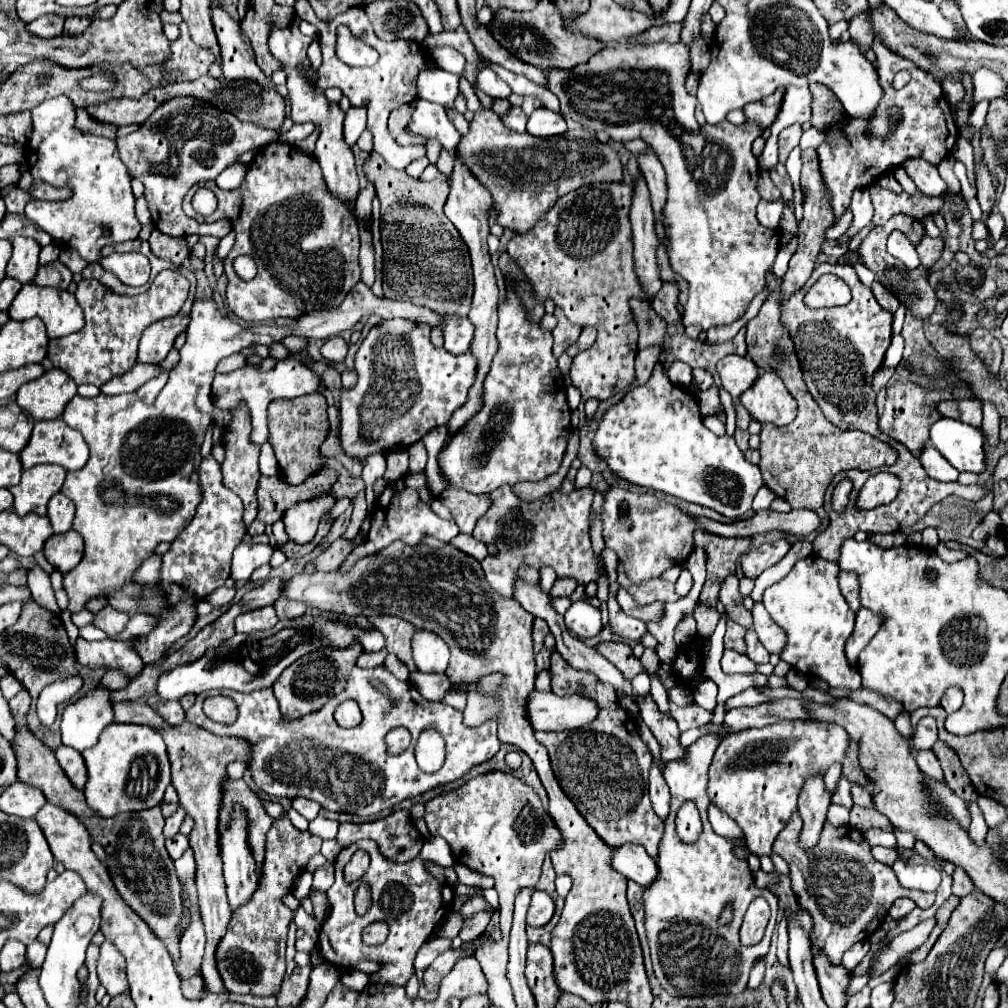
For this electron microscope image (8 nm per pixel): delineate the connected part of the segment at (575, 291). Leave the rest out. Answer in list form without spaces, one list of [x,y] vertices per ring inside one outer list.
[[[620,181],[620,183],[594,183],[594,185],[586,185],[586,187],[580,187],[580,189],[572,191],[572,193],[568,193],[568,195],[564,195],[564,197],[560,199],[560,203],[556,203],[556,205],[548,211],[548,215],[546,215],[544,219],[540,219],[530,231],[516,235],[516,237],[508,243],[508,255],[518,263],[518,267],[522,269],[522,273],[526,275],[526,279],[530,281],[530,285],[532,285],[532,295],[534,295],[534,299],[536,299],[538,303],[546,303],[548,299],[552,299],[554,305],[560,307],[560,309],[564,311],[564,315],[566,315],[572,323],[578,323],[580,327],[596,327],[596,331],[598,331],[596,343],[594,343],[590,349],[578,353],[578,355],[574,357],[572,369],[570,369],[570,379],[572,379],[572,383],[580,389],[582,399],[596,397],[596,399],[602,401],[602,399],[608,399],[608,397],[620,393],[622,389],[626,389],[626,387],[632,383],[632,379],[634,379],[634,357],[636,357],[636,353],[638,353],[638,349],[636,349],[636,343],[638,343],[638,327],[636,327],[636,321],[634,321],[634,315],[632,315],[632,309],[630,309],[630,297],[642,297],[644,301],[650,301],[650,303],[654,301],[654,297],[650,297],[650,295],[640,287],[638,275],[636,275],[636,271],[634,271],[636,267],[634,267],[632,229],[630,229],[630,219],[628,219],[630,203],[632,203],[632,185],[626,185],[626,183],[622,183],[622,181]]]

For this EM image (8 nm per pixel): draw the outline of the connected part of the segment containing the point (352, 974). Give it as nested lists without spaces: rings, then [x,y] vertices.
[[[348,971],[341,977],[344,987],[352,987],[352,989],[364,989],[368,985],[368,975],[362,971]]]

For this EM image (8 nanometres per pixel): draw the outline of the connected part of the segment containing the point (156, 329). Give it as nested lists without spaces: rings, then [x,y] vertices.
[[[180,267],[180,273],[184,277],[190,279],[192,289],[190,295],[184,303],[184,307],[180,309],[180,313],[172,315],[172,317],[164,317],[156,323],[152,323],[142,335],[140,339],[140,351],[138,351],[138,363],[160,363],[168,351],[172,349],[176,337],[188,327],[190,321],[190,307],[192,307],[192,299],[194,299],[194,287],[196,287],[196,277],[190,269]]]

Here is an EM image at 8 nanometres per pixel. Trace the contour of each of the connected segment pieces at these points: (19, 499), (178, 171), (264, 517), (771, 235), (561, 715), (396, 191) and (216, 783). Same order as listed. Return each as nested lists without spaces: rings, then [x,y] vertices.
[[[36,465],[24,469],[22,481],[8,491],[14,495],[14,511],[22,517],[30,511],[46,515],[46,505],[64,483],[66,471],[60,465]]]
[[[178,97],[158,107],[138,131],[118,137],[120,159],[130,175],[144,185],[144,197],[152,213],[152,223],[172,237],[186,235],[214,235],[224,237],[232,231],[228,219],[214,223],[198,223],[182,211],[182,199],[192,183],[216,179],[228,165],[232,165],[246,151],[260,151],[260,147],[278,141],[274,129],[264,129],[254,123],[244,123],[230,113],[210,111],[208,103],[192,97]]]
[[[332,469],[318,473],[318,475],[312,475],[300,485],[286,483],[282,475],[262,477],[258,481],[258,505],[260,505],[258,507],[258,519],[264,525],[272,525],[296,501],[302,501],[306,497],[312,499],[312,495],[328,491],[334,481],[336,481],[336,473]]]
[[[614,43],[590,57],[588,63],[572,69],[548,69],[546,87],[560,99],[560,113],[578,121],[592,131],[604,131],[612,141],[644,139],[666,171],[668,203],[666,203],[666,231],[670,237],[670,265],[688,281],[690,295],[684,307],[682,323],[700,325],[704,331],[718,325],[730,325],[740,319],[752,299],[766,287],[766,271],[772,267],[780,247],[780,231],[762,227],[756,219],[756,205],[760,201],[756,183],[760,177],[758,161],[752,153],[752,143],[760,137],[762,125],[746,121],[744,125],[728,123],[728,135],[706,135],[706,129],[694,119],[696,97],[684,89],[688,67],[688,49],[684,45],[630,45]]]
[[[534,691],[528,699],[528,717],[536,731],[572,731],[592,723],[598,711],[598,703],[586,695],[558,697]]]
[[[374,151],[368,155],[368,159],[364,161],[364,175],[366,179],[376,187],[376,195],[380,199],[380,205],[382,205],[382,221],[380,221],[380,229],[382,229],[382,247],[384,247],[384,277],[382,277],[382,287],[384,287],[384,297],[386,299],[396,299],[396,301],[406,301],[410,299],[410,303],[416,303],[416,305],[424,305],[432,311],[440,311],[440,315],[460,315],[460,317],[466,317],[468,315],[468,309],[470,309],[470,301],[472,301],[472,265],[470,265],[470,255],[468,255],[468,247],[464,243],[464,239],[460,237],[460,233],[456,231],[456,227],[448,221],[448,217],[444,215],[444,203],[446,203],[446,197],[448,197],[448,183],[442,183],[442,181],[420,181],[420,179],[414,179],[410,177],[406,171],[396,171],[392,167],[386,165],[386,161],[376,155]]]
[[[144,701],[114,703],[114,721],[150,725],[154,731],[158,731],[164,737],[164,743],[168,747],[168,757],[172,763],[172,785],[176,787],[180,805],[186,809],[186,813],[196,823],[194,831],[190,833],[190,843],[194,847],[194,857],[196,857],[196,883],[198,883],[202,919],[204,919],[204,927],[206,927],[206,953],[202,959],[202,977],[206,981],[208,991],[216,991],[216,993],[224,991],[224,983],[216,971],[214,949],[226,931],[232,911],[228,907],[228,897],[226,897],[226,887],[224,887],[224,877],[222,877],[218,817],[220,817],[220,803],[222,803],[222,785],[230,779],[226,767],[232,761],[250,763],[250,747],[242,739],[218,737],[200,727],[194,727],[188,721],[174,727],[174,725],[166,723],[158,715],[158,711],[152,709],[150,705],[146,705]]]

